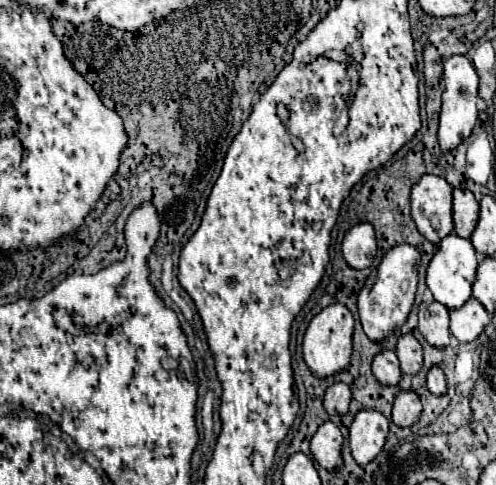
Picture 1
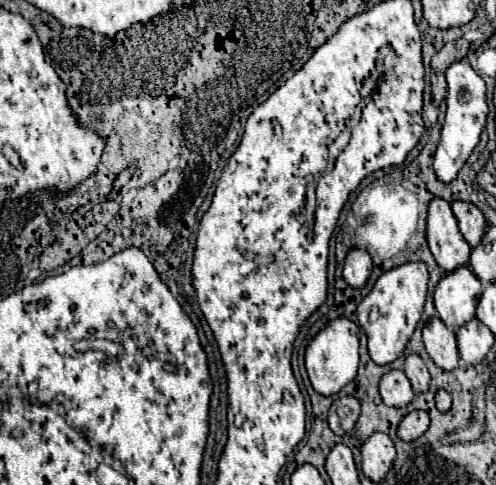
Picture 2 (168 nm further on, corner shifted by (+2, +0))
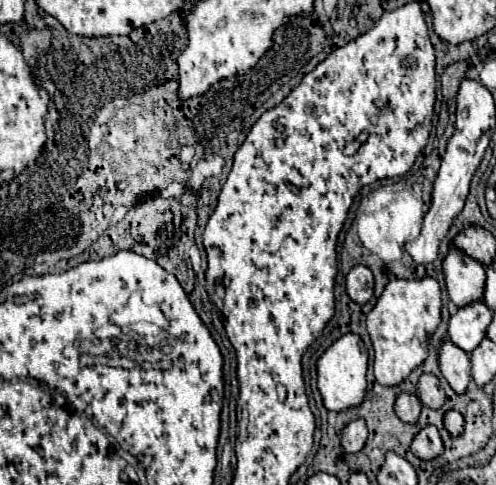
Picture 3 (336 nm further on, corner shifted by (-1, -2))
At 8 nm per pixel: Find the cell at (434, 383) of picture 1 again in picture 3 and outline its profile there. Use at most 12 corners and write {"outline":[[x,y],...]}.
{"outline":[[448,411],[444,427],[452,437],[460,437],[464,417],[458,411]]}

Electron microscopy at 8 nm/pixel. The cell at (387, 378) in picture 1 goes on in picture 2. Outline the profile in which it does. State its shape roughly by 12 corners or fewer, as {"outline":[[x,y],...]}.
{"outline":[[401,369],[379,381],[379,395],[391,407],[413,399],[411,383]]}

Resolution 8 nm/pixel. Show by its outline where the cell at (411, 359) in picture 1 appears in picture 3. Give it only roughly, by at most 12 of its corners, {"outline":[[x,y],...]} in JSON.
{"outline":[[434,375],[418,381],[420,401],[430,409],[440,409],[446,393]]}

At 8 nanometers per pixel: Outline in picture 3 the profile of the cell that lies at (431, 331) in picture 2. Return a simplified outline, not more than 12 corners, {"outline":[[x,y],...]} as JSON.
{"outline":[[452,341],[440,347],[440,371],[456,393],[472,379],[470,357]]}

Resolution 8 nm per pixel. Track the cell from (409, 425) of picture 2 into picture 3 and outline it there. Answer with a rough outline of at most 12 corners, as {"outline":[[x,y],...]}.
{"outline":[[424,427],[412,441],[412,453],[422,461],[442,455],[436,427]]}

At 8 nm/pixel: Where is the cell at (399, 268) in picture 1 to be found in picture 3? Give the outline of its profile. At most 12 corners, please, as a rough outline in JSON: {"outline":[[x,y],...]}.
{"outline":[[432,277],[396,279],[366,319],[380,385],[426,361],[440,325]]}

